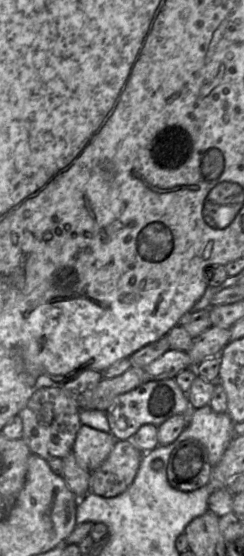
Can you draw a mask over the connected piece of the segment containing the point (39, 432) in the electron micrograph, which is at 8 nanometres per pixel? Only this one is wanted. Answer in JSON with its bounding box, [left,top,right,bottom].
[18,386,82,461]

